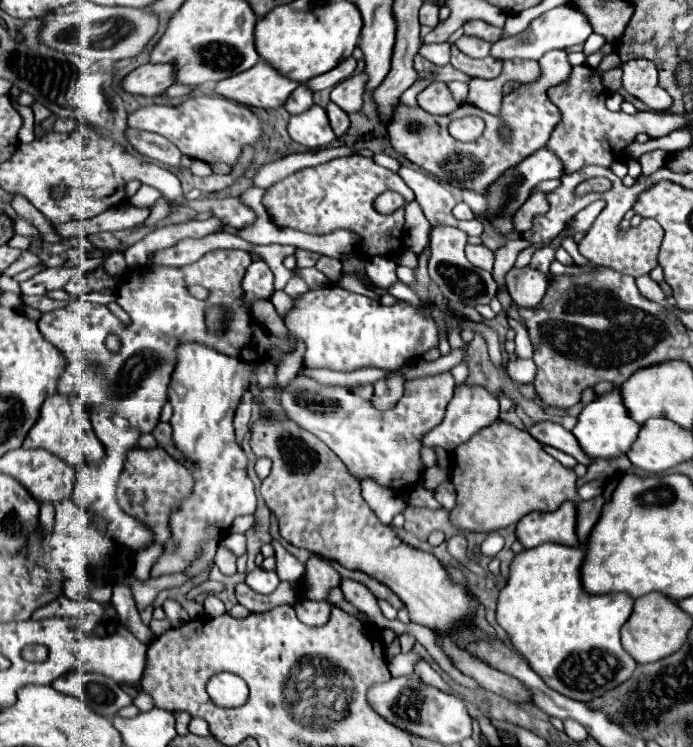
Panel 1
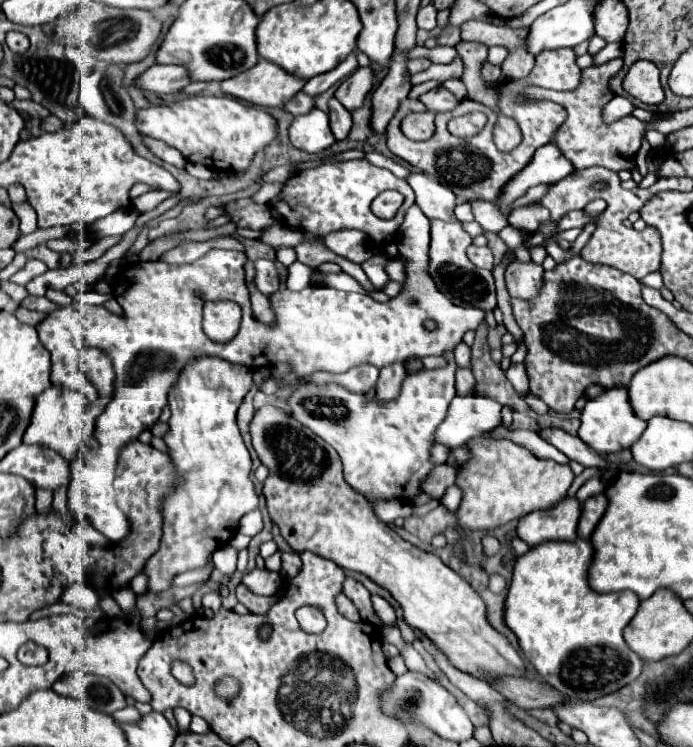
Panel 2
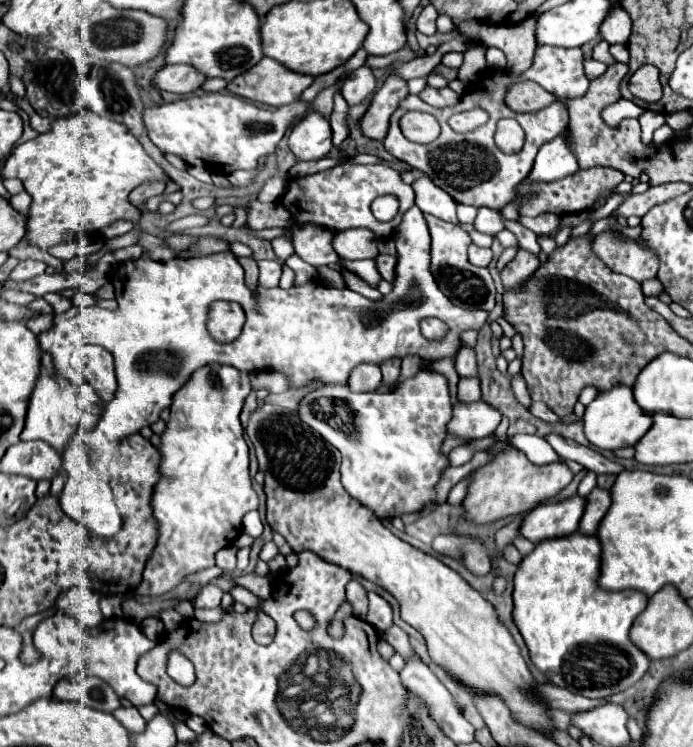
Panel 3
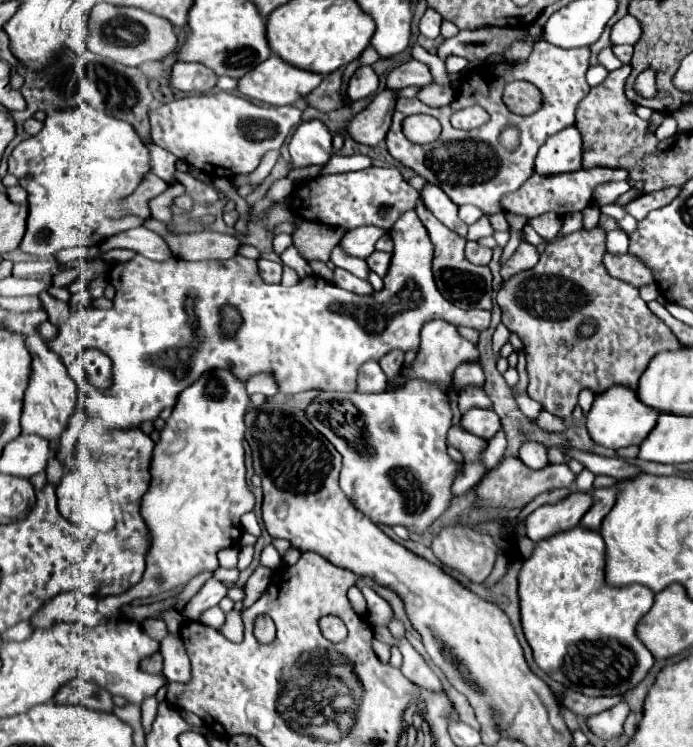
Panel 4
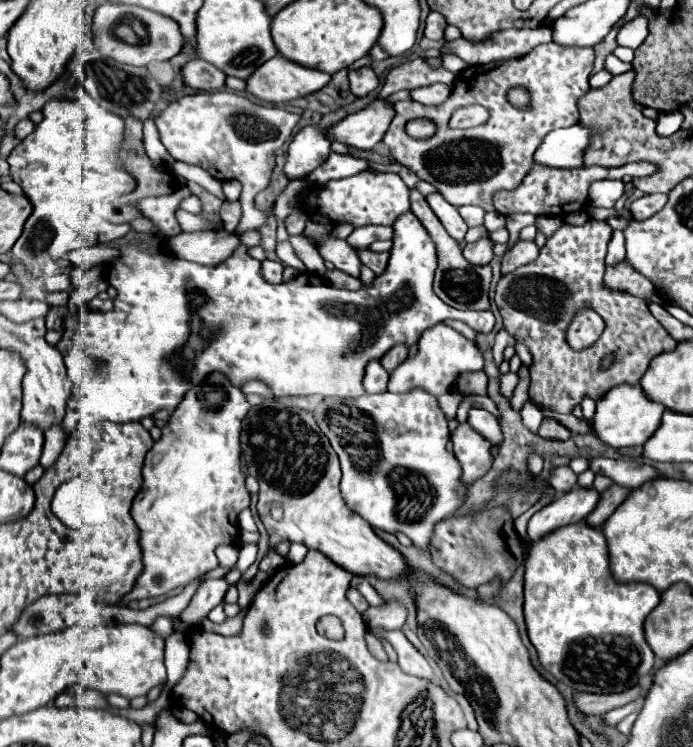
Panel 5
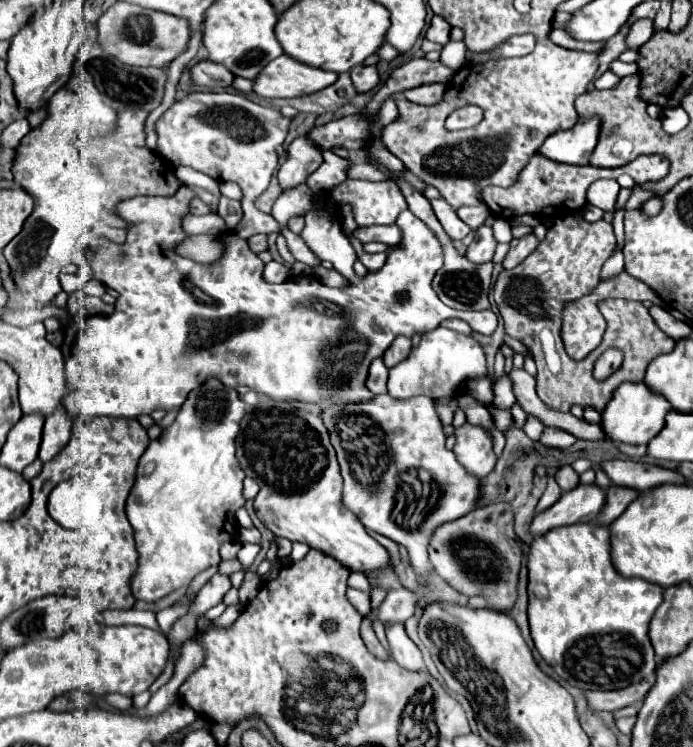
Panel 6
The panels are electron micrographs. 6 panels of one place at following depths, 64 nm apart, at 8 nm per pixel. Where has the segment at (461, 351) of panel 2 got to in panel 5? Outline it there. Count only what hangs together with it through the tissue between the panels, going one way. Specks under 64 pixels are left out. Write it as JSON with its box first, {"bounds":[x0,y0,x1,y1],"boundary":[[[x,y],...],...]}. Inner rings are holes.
{"bounds":[454,372,488,396],"boundary":[[[466,372],[456,380],[454,390],[460,392],[462,396],[470,396],[470,394],[486,396],[486,386],[488,386],[488,380],[484,372]]]}

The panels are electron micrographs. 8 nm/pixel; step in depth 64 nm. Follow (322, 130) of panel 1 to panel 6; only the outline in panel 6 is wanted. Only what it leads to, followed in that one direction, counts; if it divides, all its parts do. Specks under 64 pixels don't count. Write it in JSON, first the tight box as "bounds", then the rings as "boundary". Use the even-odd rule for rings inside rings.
{"bounds":[278,136,322,190],"boundary":[[[306,136],[296,138],[288,148],[288,158],[278,170],[278,182],[282,190],[296,188],[306,182],[308,176],[322,164],[322,152],[306,140]]]}

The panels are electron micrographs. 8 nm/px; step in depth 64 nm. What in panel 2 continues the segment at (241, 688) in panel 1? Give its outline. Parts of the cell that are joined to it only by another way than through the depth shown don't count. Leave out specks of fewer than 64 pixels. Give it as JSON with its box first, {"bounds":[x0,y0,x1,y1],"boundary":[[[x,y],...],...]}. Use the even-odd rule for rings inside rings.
{"bounds":[218,678,240,698],"boundary":[[[224,678],[224,680],[218,684],[218,692],[220,692],[222,698],[234,696],[236,690],[240,690],[240,684],[236,684],[236,680],[232,680],[232,678]]]}

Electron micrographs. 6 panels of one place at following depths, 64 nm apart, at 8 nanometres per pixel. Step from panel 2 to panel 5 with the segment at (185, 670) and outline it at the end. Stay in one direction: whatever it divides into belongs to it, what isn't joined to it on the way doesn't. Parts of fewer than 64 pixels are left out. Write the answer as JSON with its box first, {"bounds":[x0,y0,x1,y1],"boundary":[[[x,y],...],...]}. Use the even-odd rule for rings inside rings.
{"bounds":[164,632,190,688],"boundary":[[[174,632],[172,636],[166,638],[166,670],[167,670],[167,683],[164,688],[172,688],[186,672],[188,668],[188,652],[190,652],[190,644],[188,640]]]}

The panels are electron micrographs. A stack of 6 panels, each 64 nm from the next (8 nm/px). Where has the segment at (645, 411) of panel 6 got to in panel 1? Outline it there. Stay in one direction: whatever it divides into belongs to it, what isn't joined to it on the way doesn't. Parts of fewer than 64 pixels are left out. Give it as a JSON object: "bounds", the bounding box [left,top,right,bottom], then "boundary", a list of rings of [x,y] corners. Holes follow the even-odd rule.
{"bounds":[572,388,642,460],"boundary":[[[614,388],[612,392],[606,392],[584,406],[572,434],[576,436],[576,440],[580,442],[584,452],[588,456],[592,456],[594,460],[598,460],[598,458],[614,458],[614,456],[626,454],[630,450],[630,446],[634,444],[634,440],[638,438],[640,428],[642,426],[630,418],[630,414],[622,402],[620,388]]]}

